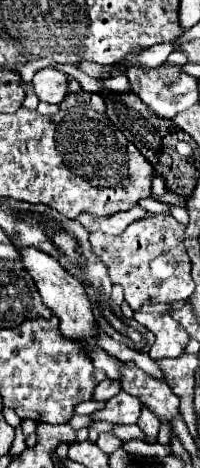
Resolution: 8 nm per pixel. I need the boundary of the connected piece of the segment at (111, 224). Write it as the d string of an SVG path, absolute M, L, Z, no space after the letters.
M133 207L129 211L119 211L119 215L109 215L109 217L95 217L95 215L83 213L75 221L79 221L87 231L101 231L107 235L119 235L119 233L123 233L123 229L129 223L133 223L145 215L147 215L145 209Z

